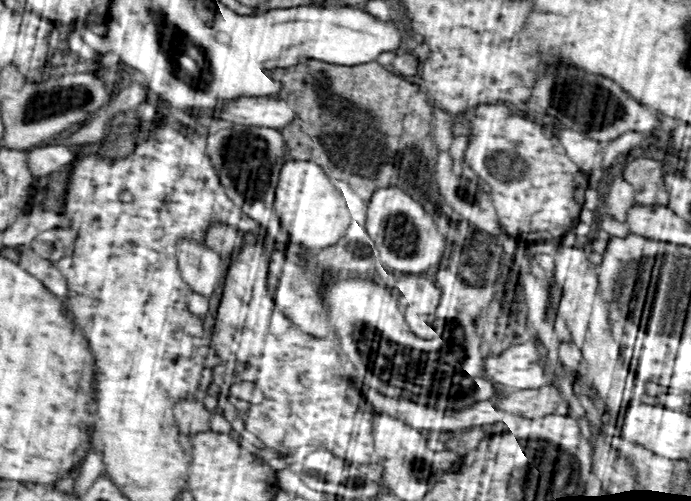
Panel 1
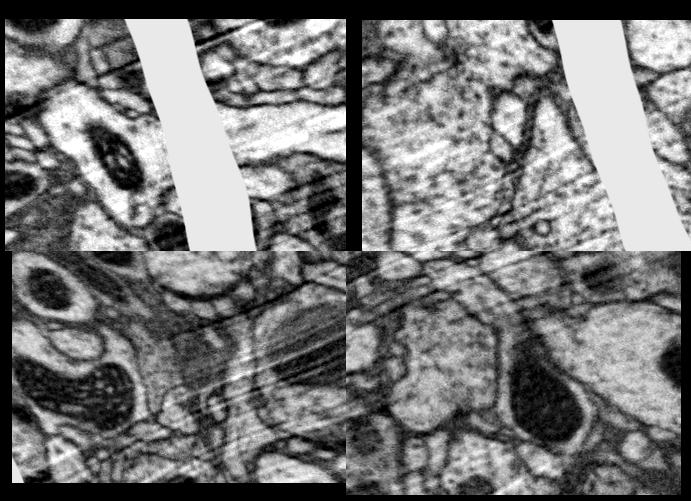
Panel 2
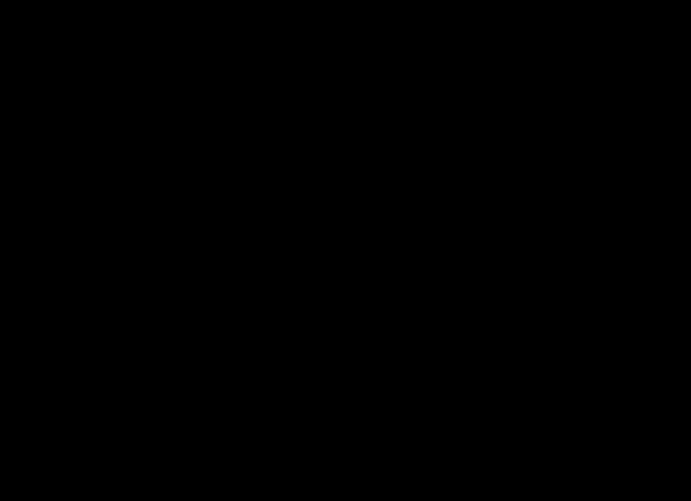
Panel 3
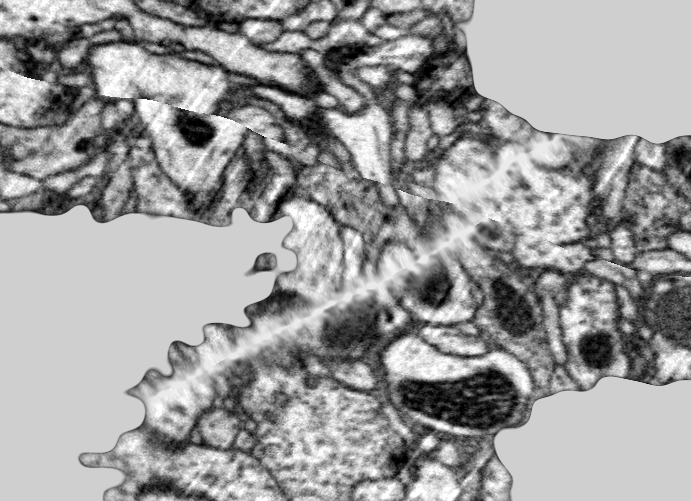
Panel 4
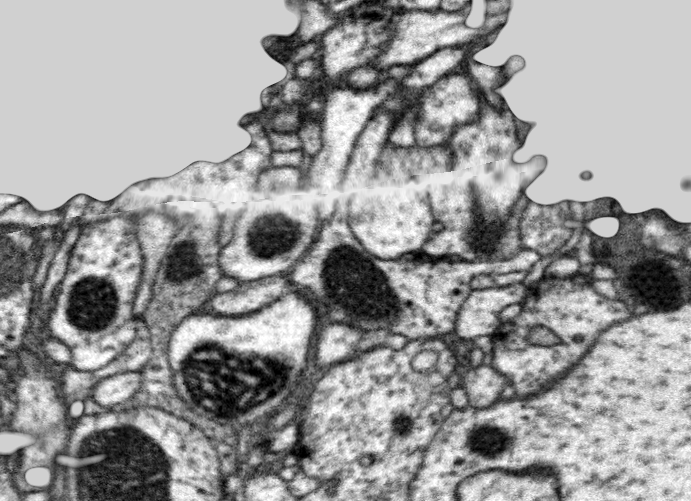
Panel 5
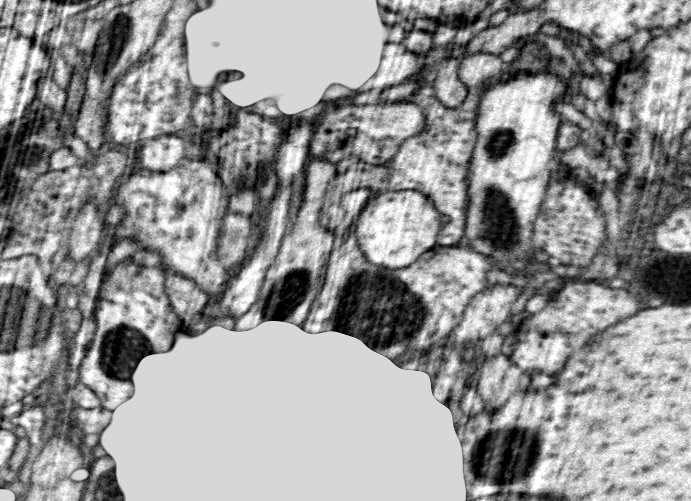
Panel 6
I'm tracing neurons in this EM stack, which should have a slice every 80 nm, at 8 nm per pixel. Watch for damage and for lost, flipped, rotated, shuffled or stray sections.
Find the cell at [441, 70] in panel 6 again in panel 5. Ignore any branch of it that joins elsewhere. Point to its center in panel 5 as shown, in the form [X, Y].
[484, 70]

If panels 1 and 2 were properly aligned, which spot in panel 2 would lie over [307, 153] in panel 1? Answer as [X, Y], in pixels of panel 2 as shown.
[296, 224]

